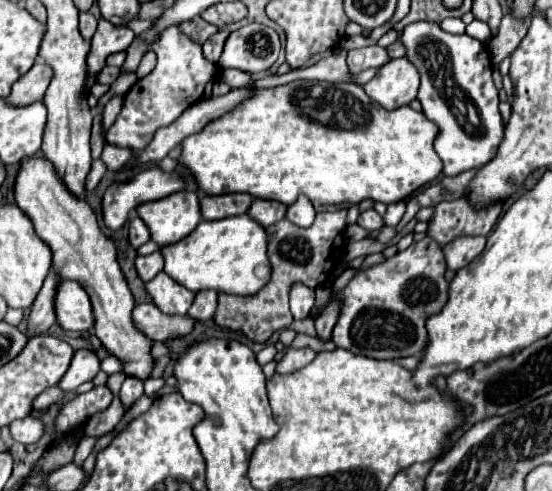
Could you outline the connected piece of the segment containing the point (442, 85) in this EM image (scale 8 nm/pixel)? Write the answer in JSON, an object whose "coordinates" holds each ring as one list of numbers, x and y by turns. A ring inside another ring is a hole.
{"coordinates":[[410,24,400,34,400,40,408,50,406,56,420,72,422,82,418,90,418,100,422,104,422,112,440,128,440,136,436,138,434,148,444,162,444,176,458,176,466,170,476,170,488,164,496,156,498,146,504,140,504,122,498,110,500,98,492,82,492,60,486,46,468,34,448,34,438,24]]}

